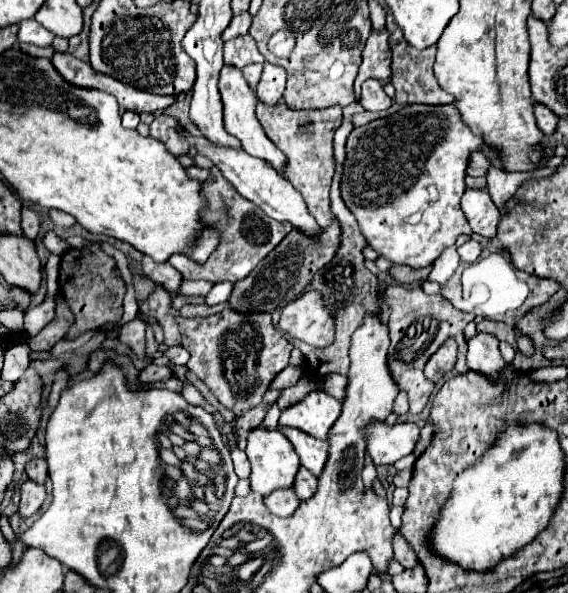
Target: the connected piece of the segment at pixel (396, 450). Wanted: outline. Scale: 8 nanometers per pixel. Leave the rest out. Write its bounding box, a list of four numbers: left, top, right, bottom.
[365,422,419,466]

